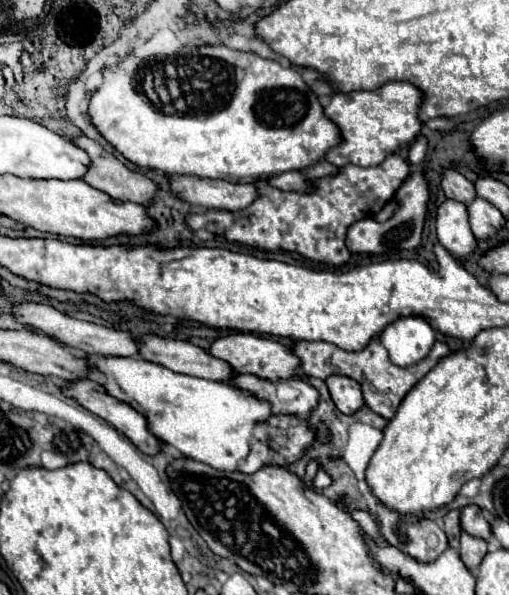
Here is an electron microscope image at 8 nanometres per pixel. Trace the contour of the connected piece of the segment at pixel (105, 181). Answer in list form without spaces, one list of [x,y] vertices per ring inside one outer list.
[[[78,137],[78,139],[72,139],[72,141],[78,147],[82,147],[90,155],[90,159],[92,159],[92,167],[88,169],[88,173],[84,177],[84,181],[88,185],[92,185],[98,191],[108,193],[112,199],[118,199],[118,201],[134,201],[134,203],[140,203],[140,205],[152,205],[154,203],[158,185],[152,179],[148,179],[146,175],[142,175],[138,171],[130,171],[116,155],[108,153],[98,141],[92,141],[88,137]]]

